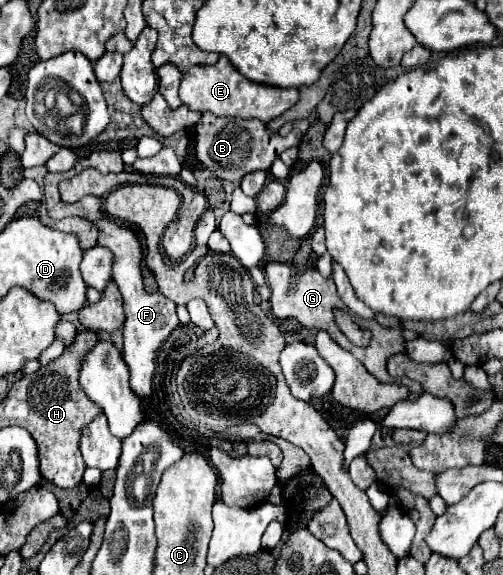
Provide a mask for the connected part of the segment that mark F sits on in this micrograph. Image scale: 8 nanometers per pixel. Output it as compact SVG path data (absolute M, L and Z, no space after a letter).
M96 151L90 157L82 159L74 169L66 171L66 173L48 173L44 177L44 201L48 207L48 215L54 221L60 221L64 217L84 217L88 221L92 221L98 227L98 245L106 247L112 251L114 259L112 259L112 279L116 281L122 297L124 297L124 309L126 309L126 323L124 323L124 349L122 349L122 359L128 365L130 371L130 387L138 397L150 397L152 393L152 375L156 369L156 355L158 355L158 347L162 345L162 341L178 327L178 317L176 317L176 305L166 299L160 293L146 293L144 285L142 285L142 245L136 237L136 233L124 225L124 223L116 223L114 219L108 219L108 215L102 213L102 199L92 199L90 195L80 199L78 203L66 205L60 203L58 197L58 183L64 179L74 177L76 173L80 173L82 169L96 169L100 173L120 173L124 171L124 163L120 159L120 151Z

